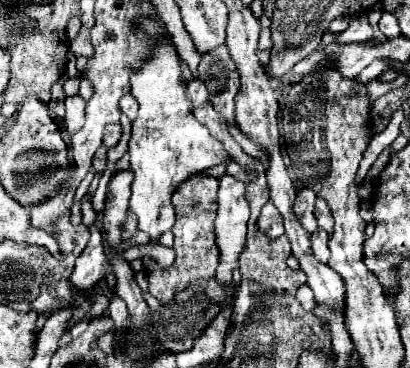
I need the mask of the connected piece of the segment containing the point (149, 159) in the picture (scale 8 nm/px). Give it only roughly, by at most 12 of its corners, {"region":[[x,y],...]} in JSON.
{"region":[[171,42],[131,76],[129,210],[157,244],[173,192],[215,164],[251,180],[191,116]]}

